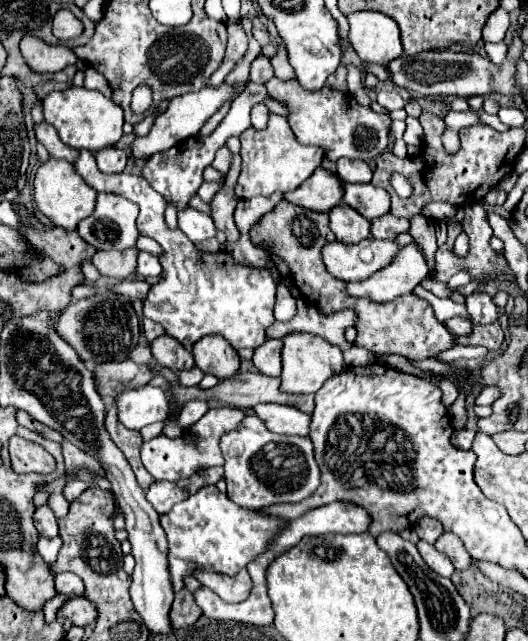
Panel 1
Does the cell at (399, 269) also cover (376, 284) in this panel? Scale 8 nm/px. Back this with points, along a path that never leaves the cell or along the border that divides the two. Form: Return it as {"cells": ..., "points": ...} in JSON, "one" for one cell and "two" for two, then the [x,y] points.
{"cells":"one","points":[[389,280]]}

